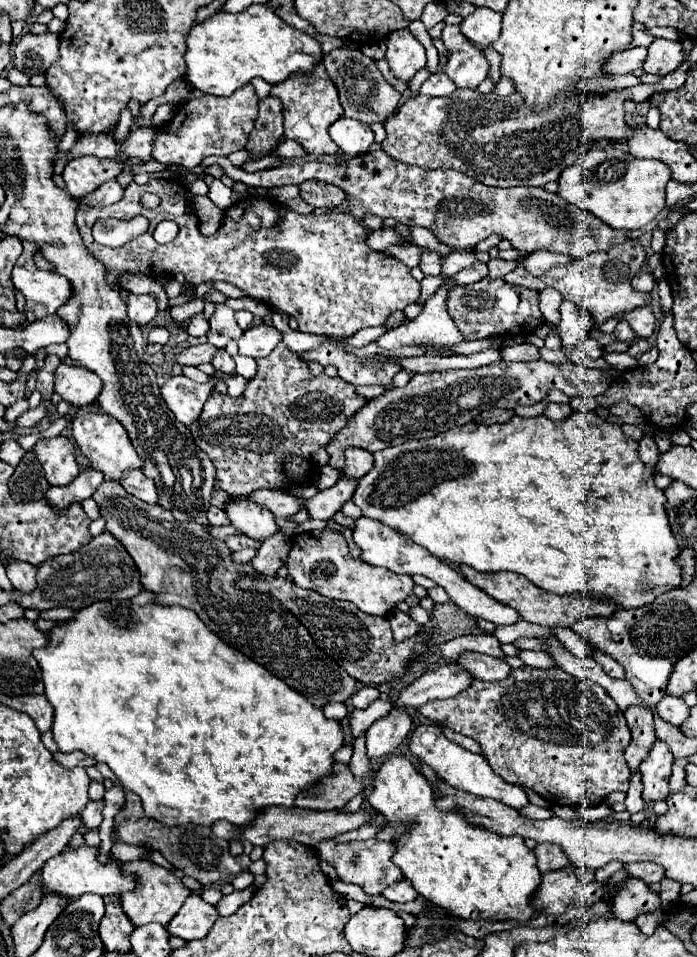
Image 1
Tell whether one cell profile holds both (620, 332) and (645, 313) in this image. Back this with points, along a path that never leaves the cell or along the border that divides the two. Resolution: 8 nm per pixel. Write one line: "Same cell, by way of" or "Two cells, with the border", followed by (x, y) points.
Two cells, with the border (622, 318), (631, 325), (633, 332), (635, 332), (636, 334), (636, 337), (639, 338)

